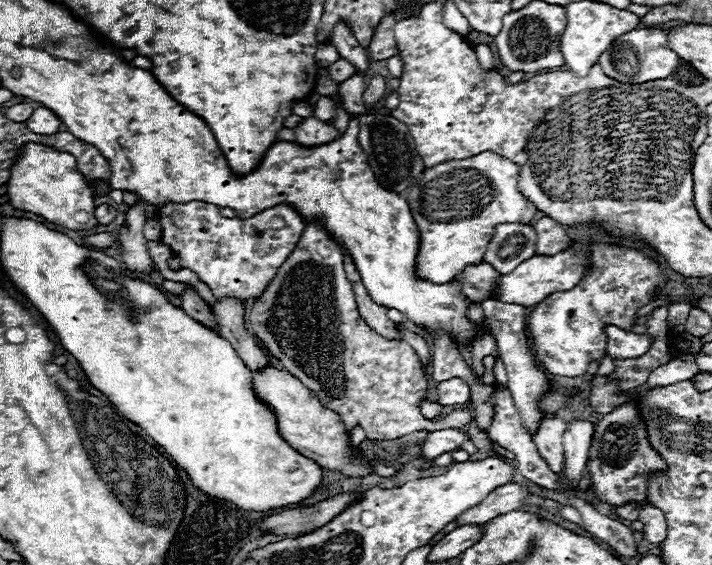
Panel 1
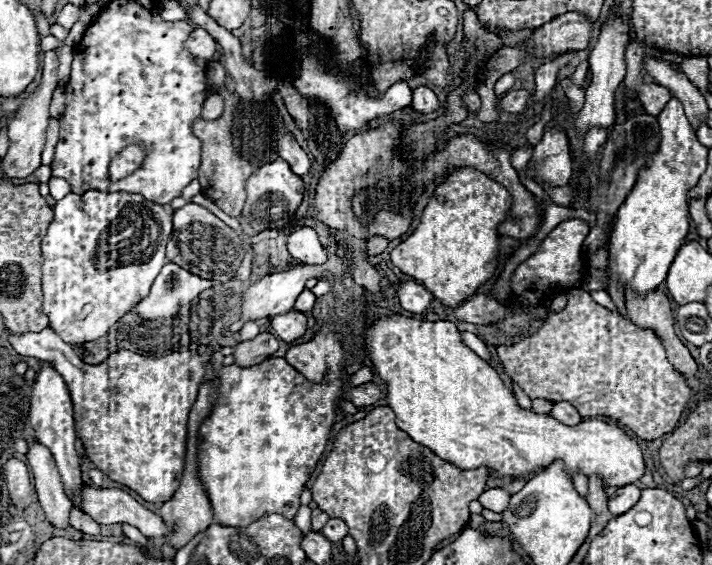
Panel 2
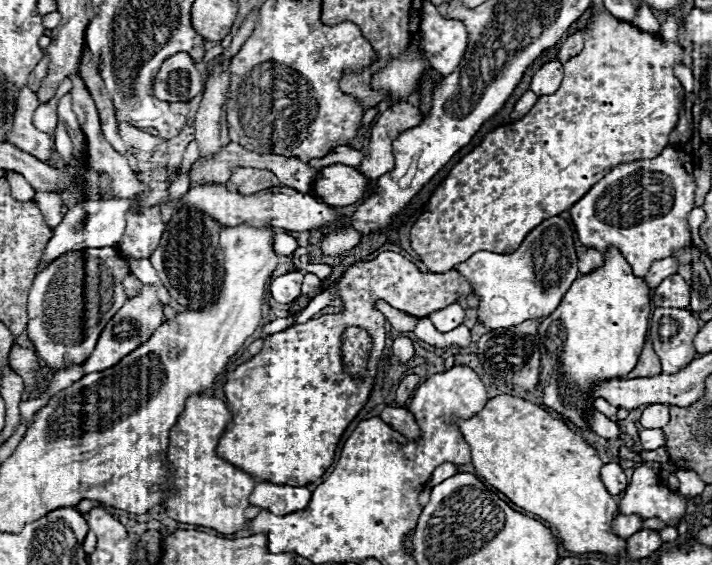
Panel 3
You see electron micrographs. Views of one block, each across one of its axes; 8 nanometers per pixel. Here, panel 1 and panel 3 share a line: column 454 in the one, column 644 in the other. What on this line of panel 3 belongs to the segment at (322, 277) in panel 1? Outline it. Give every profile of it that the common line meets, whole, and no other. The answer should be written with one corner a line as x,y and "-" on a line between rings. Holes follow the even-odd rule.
650,404
640,416
640,424
644,428
662,428
668,422
670,422
670,412
666,404

